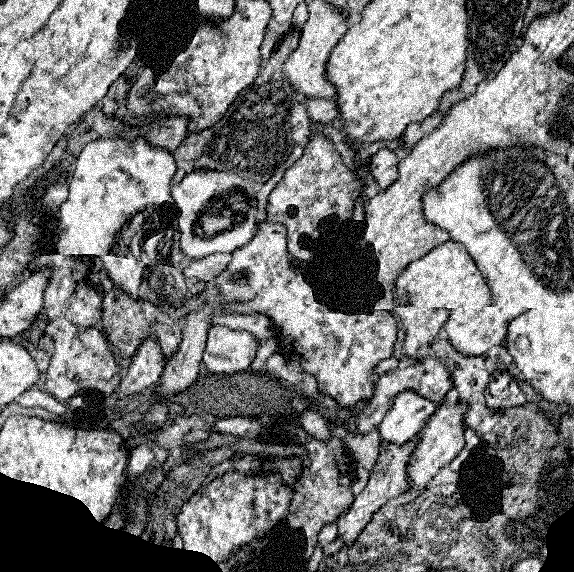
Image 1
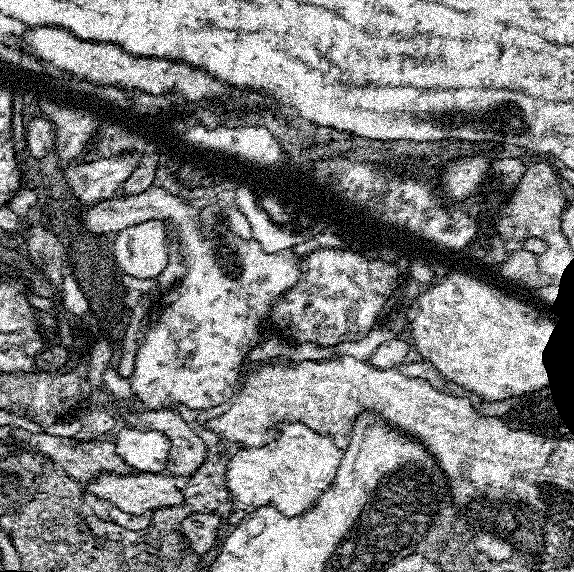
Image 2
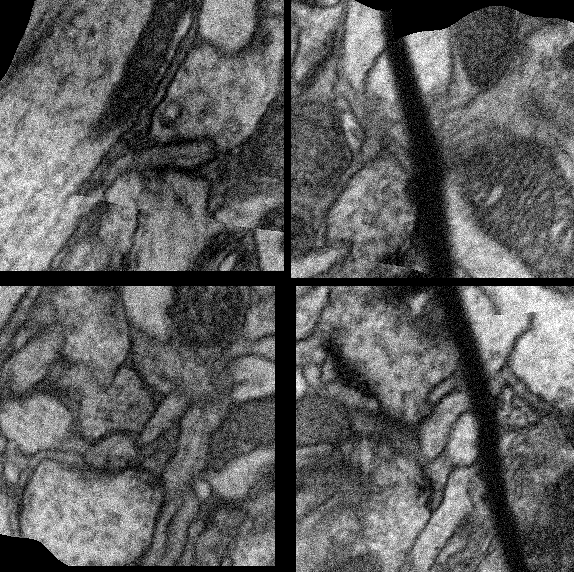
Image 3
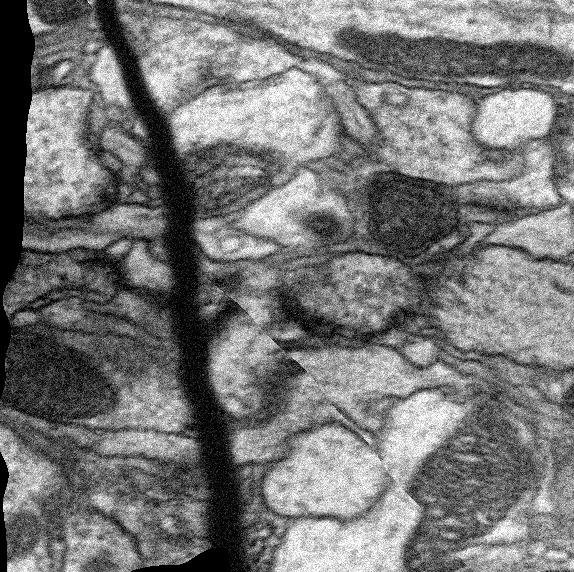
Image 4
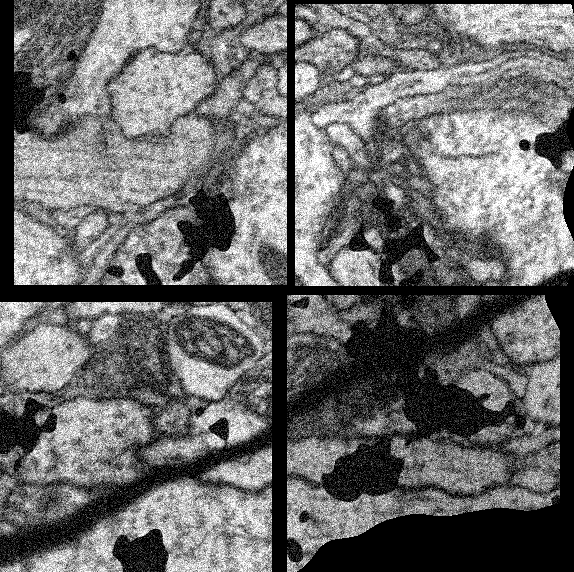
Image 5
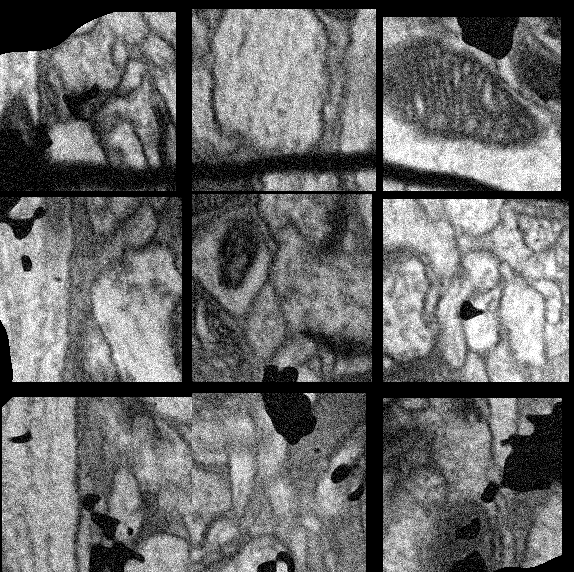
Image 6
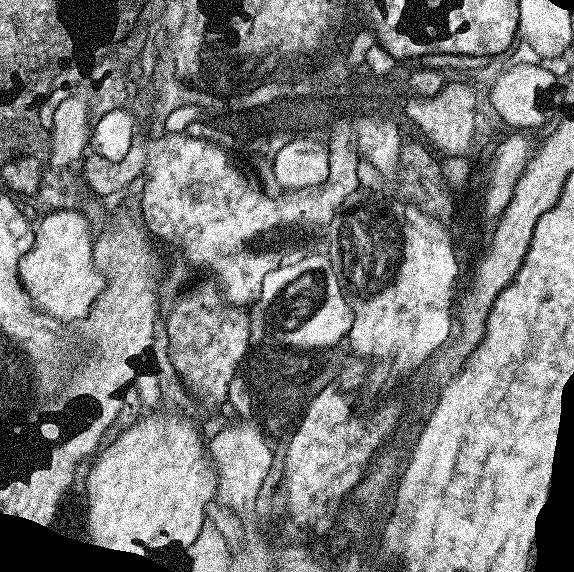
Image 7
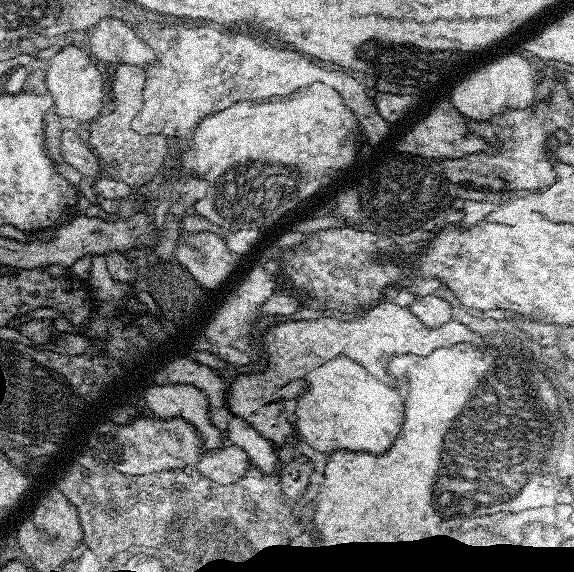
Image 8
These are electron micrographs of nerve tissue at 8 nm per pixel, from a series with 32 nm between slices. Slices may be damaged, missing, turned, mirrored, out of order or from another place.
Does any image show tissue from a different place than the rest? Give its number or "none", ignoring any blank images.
none

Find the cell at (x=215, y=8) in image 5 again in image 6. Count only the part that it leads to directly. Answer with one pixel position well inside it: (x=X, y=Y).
(x=538, y=232)

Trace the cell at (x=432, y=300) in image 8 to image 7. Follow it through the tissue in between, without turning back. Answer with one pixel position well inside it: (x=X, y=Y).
(x=147, y=383)

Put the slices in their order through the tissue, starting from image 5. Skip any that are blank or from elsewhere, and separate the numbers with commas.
5, 7, 2, 1, 6, 3, 4, 8

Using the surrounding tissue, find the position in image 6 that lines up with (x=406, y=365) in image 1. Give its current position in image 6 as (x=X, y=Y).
(x=449, y=278)

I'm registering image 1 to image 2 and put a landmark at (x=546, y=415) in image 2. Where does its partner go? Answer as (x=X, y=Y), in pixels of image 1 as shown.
(x=497, y=36)

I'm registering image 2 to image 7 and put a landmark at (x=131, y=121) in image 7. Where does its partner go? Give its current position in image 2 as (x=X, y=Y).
(x=129, y=434)

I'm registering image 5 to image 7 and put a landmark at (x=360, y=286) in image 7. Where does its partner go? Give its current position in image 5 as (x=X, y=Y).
(x=257, y=392)

